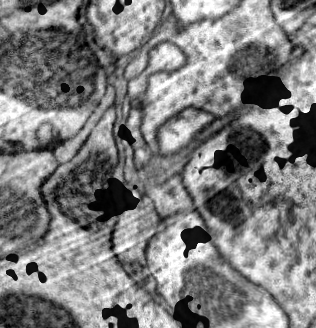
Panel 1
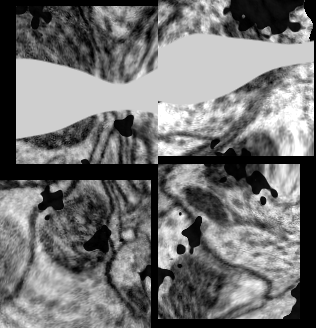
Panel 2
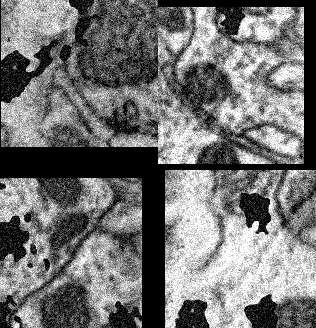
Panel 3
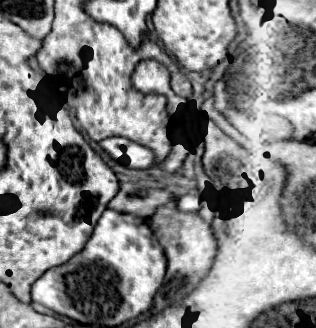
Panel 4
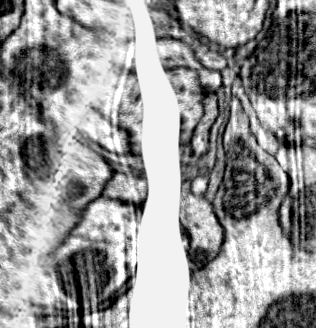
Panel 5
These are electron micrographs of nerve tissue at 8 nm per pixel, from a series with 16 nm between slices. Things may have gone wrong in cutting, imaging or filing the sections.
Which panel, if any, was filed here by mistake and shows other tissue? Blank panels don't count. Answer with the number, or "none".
none

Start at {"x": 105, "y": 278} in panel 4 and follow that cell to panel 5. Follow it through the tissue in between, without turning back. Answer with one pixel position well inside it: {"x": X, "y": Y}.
{"x": 103, "y": 256}

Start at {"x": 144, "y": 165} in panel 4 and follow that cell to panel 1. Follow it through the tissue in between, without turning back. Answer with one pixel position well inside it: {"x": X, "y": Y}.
{"x": 180, "y": 131}

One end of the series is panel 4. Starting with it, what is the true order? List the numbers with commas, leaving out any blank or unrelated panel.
4, 2, 1, 3, 5

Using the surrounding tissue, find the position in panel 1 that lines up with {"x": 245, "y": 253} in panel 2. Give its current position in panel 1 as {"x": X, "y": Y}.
{"x": 261, "y": 261}

